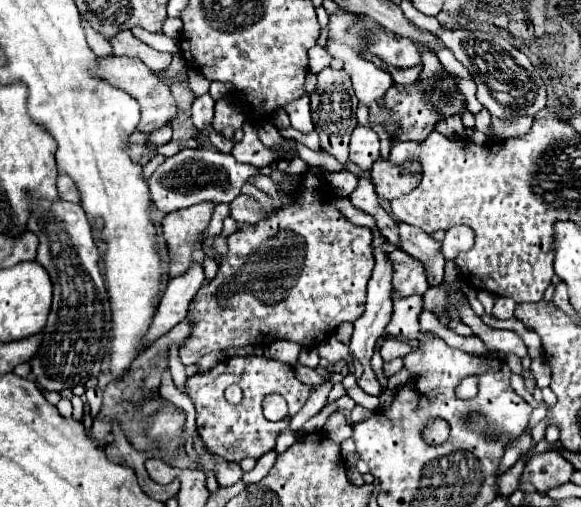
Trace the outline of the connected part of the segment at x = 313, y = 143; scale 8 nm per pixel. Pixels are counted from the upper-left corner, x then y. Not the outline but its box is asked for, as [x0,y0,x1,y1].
[297,132,321,152]

